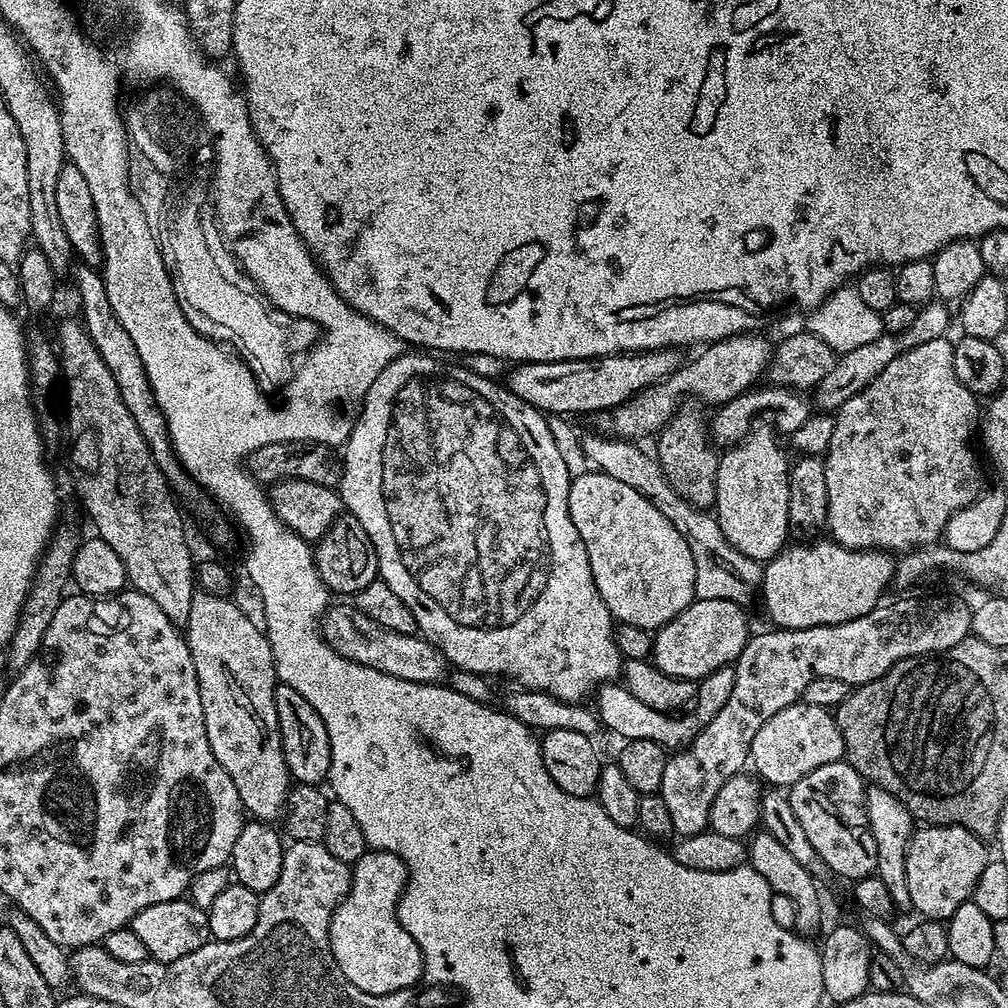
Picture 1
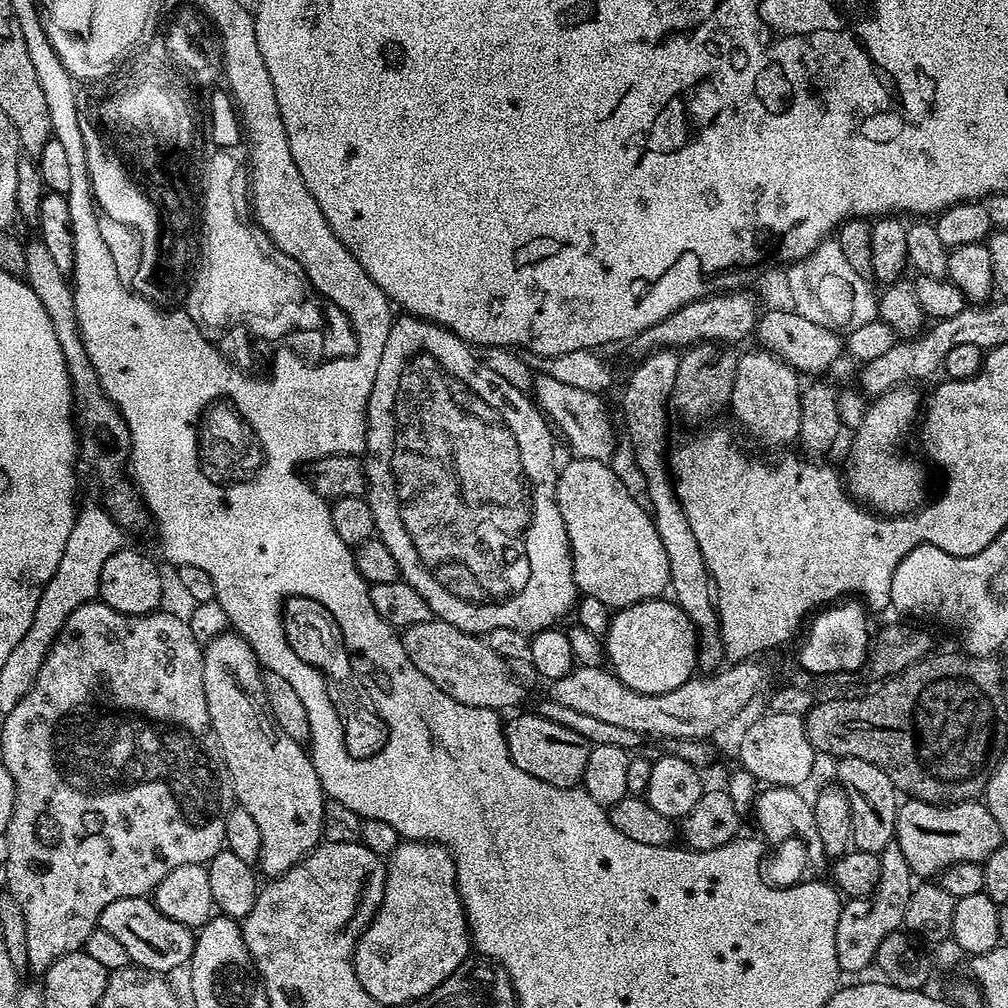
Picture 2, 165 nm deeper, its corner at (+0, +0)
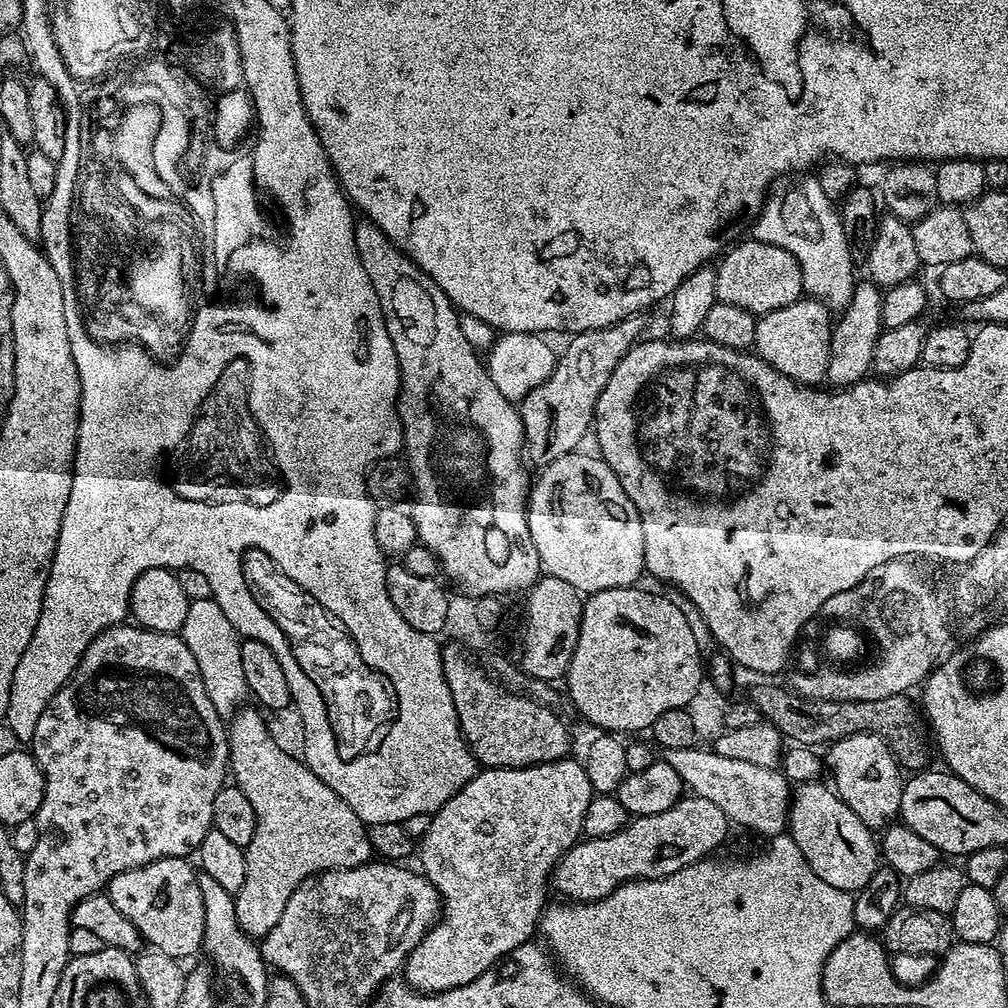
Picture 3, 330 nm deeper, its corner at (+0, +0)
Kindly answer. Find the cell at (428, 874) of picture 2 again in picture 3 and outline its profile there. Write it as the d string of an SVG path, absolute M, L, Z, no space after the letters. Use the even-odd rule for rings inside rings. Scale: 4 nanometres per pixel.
M565 758L549 764L535 764L529 768L484 768L468 779L464 783L464 787L459 788L445 804L441 804L437 812L431 813L430 830L426 830L424 837L418 841L418 857L420 856L421 864L419 867L422 869L423 876L440 891L442 911L432 929L421 938L419 946L408 953L408 958L404 962L402 975L409 988L431 994L466 986L484 972L492 972L505 959L503 956L507 952L514 951L513 953L515 953L517 950L523 949L524 945L537 935L540 915L544 912L546 901L549 899L547 896L548 888L550 892L550 877L553 875L556 865L564 857L564 853L569 848L573 848L581 839L586 818L586 806L590 806L594 795L590 786L590 778L586 778L583 763L579 759L572 759Z

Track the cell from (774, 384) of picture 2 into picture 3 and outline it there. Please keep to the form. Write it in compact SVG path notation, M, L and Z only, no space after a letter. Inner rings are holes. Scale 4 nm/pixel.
M801 298L790 306L763 313L756 321L754 351L786 378L801 386L820 386L826 380L826 366L830 362L830 338L834 316L827 303L815 298Z

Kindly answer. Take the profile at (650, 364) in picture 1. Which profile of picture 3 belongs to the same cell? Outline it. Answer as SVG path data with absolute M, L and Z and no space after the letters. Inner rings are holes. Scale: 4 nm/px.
M745 238L737 248L730 248L719 257L714 268L716 299L719 303L742 306L742 310L747 312L763 314L790 306L795 300L801 299L804 292L802 270L794 254L782 250L782 246L770 246L751 238Z

